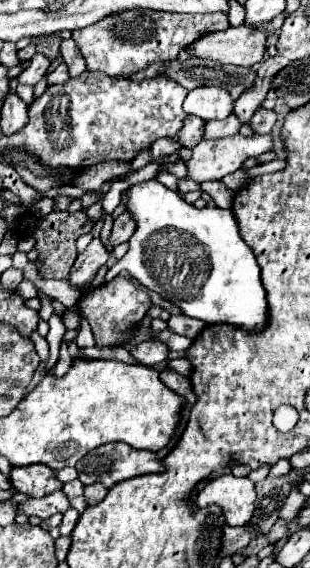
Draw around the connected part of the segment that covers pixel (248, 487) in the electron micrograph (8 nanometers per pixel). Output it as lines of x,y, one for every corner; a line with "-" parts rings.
231,473
217,475
197,495
199,507
205,507
209,503
217,503
223,509
227,525
245,525
251,521
255,511
253,481
247,477
239,479

